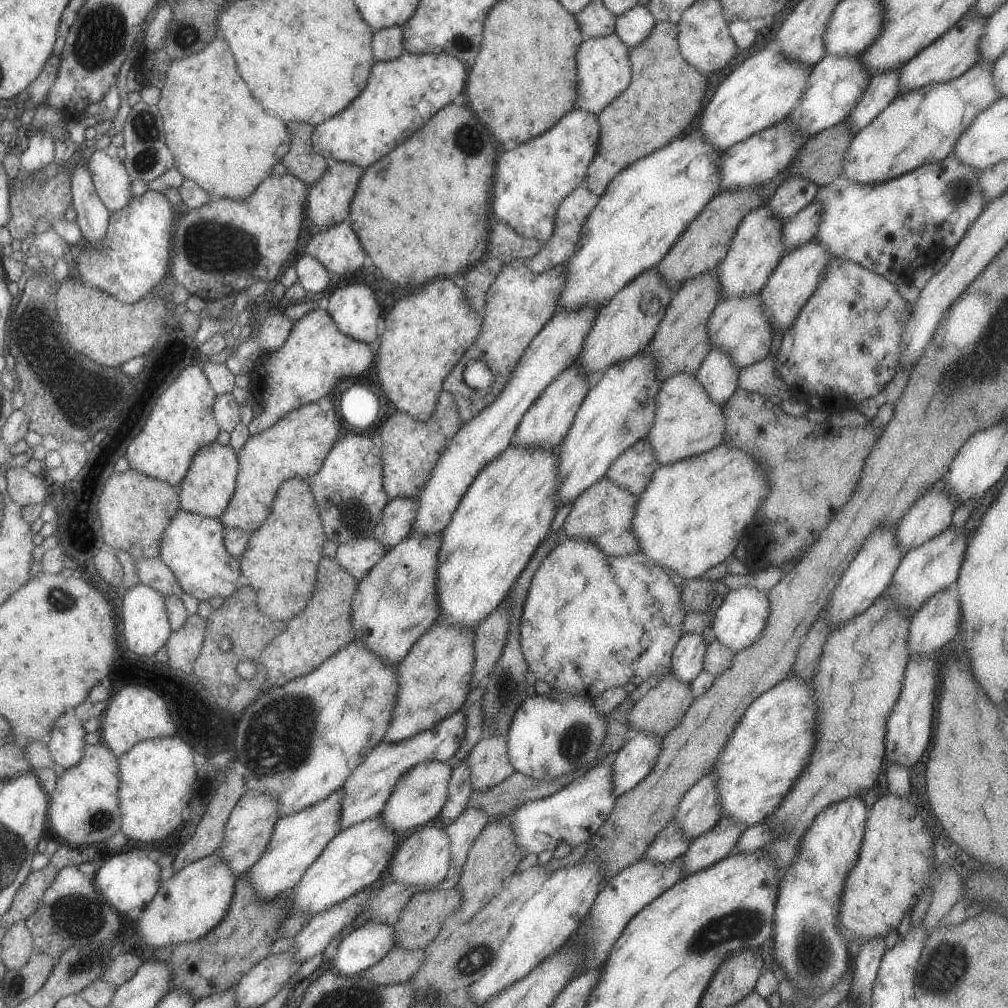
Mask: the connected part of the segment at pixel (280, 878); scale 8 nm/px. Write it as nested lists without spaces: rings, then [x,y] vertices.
[[[339,789],[318,804],[303,808],[300,812],[280,817],[273,830],[271,843],[262,858],[249,868],[247,875],[261,901],[287,896],[304,876],[308,867],[322,854],[328,843],[341,830],[342,799],[345,792]]]

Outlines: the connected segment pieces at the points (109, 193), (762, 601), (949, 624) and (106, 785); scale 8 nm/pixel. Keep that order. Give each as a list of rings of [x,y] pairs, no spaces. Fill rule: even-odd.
[[[94,149],[89,150],[88,162],[90,172],[92,173],[93,183],[102,200],[103,205],[111,212],[116,212],[126,208],[127,204],[133,199],[131,182],[133,181],[124,166],[124,163],[116,158],[110,157],[105,149]]]
[[[756,587],[732,589],[723,598],[723,602],[715,611],[712,627],[717,639],[735,653],[753,645],[766,628],[770,612],[769,596]]]
[[[955,587],[943,588],[922,603],[909,626],[909,656],[936,652],[958,634],[960,601],[957,595]]]
[[[104,742],[87,744],[82,760],[72,768],[66,769],[64,774],[58,777],[56,788],[50,795],[48,807],[48,826],[55,838],[61,842],[78,847],[95,845],[104,848],[102,842],[106,842],[121,830],[120,812],[120,773],[119,757]]]

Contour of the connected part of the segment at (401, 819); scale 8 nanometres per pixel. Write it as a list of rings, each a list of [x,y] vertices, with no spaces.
[[[424,761],[405,772],[381,812],[384,822],[392,827],[398,836],[410,828],[418,829],[432,824],[447,801],[452,773],[450,764],[440,761]]]

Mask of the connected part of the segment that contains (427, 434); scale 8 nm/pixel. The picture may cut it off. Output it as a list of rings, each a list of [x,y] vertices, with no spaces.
[[[444,390],[439,392],[436,410],[427,421],[414,420],[413,416],[407,415],[402,411],[396,411],[388,418],[384,426],[382,426],[380,434],[382,434],[381,438],[384,443],[381,448],[383,487],[390,499],[396,497],[418,498],[423,486],[430,480],[433,468],[442,456],[442,453],[446,452],[450,441],[456,436],[463,423],[454,395]]]

